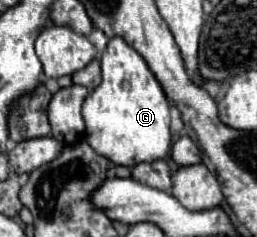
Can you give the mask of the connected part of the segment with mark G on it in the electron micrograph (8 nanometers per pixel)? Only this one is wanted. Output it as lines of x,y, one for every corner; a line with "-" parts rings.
111,37
101,55
101,73
101,85
83,103
87,143
115,165
133,167
165,159
171,145
169,101
147,61
123,37

